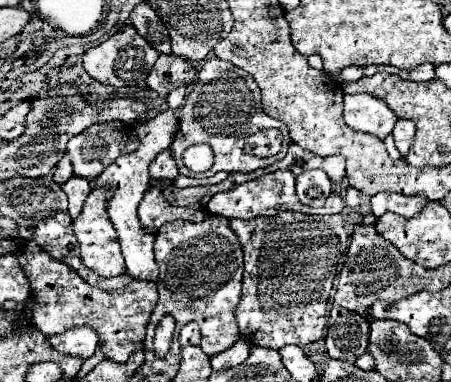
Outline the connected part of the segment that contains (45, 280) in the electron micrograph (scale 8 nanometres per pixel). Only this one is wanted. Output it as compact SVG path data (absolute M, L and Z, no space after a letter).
M39 251L35 255L21 253L19 265L31 283L31 323L45 337L59 335L75 325L85 323L99 333L99 345L105 357L115 363L127 363L137 349L143 351L145 329L159 299L155 283L131 281L129 287L117 291L95 289L89 283L85 283L69 265L57 261L47 251Z

